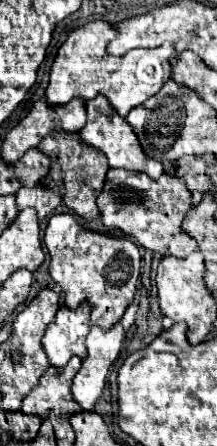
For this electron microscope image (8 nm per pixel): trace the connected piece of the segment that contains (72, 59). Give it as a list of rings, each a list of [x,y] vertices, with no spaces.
[[[91,21],[69,33],[51,67],[51,81],[45,93],[49,105],[65,105],[71,99],[89,101],[97,95],[105,95],[115,113],[127,117],[133,107],[139,107],[143,101],[147,101],[147,97],[159,93],[171,75],[169,59],[175,51],[173,45],[167,43],[157,49],[131,49],[131,53],[123,57],[111,57],[107,55],[105,47],[113,37],[115,27],[105,21]]]

